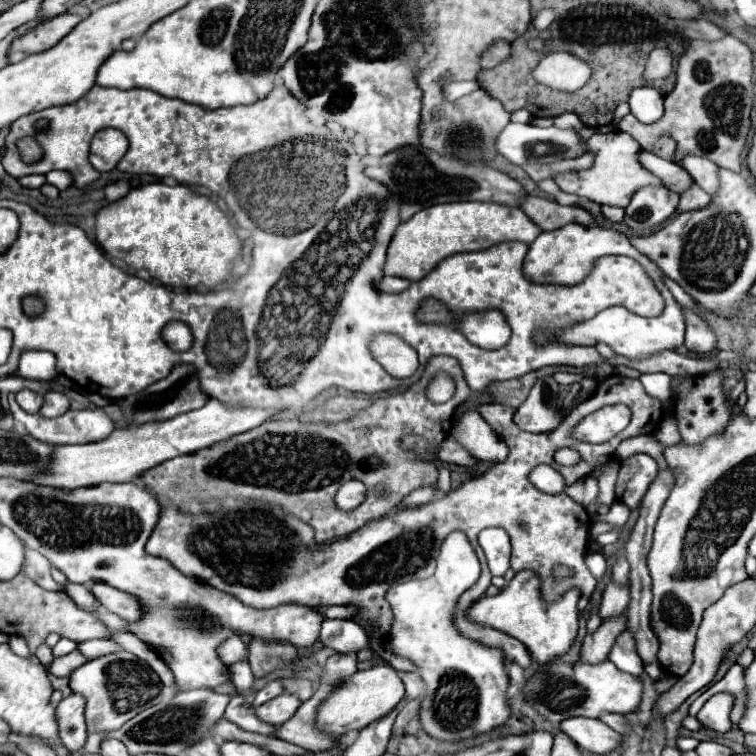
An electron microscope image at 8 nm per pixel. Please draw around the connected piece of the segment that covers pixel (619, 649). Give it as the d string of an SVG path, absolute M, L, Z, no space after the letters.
M624 630L618 636L618 640L614 642L614 646L610 650L608 660L614 662L622 672L628 672L632 676L640 676L644 672L644 664L638 656L638 650L636 650L634 634L630 634L630 630Z

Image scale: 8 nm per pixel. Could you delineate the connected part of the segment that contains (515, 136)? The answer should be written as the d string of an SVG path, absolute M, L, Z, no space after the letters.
M510 122L502 134L498 136L498 140L494 142L496 152L506 156L512 164L552 164L556 160L562 158L576 158L580 154L580 146L578 140L584 138L588 140L592 134L596 134L596 128L582 128L582 130L560 130L560 128L536 128L530 124L514 124Z

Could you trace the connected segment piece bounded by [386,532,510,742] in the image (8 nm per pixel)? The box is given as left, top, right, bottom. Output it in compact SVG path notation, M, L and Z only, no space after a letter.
M452 532L442 544L436 574L428 580L399 580L388 588L386 600L392 606L394 622L388 642L396 654L418 664L426 682L426 696L420 704L422 730L446 742L468 740L492 732L510 720L508 686L510 678L504 652L494 646L462 636L454 624L458 598L480 576L480 562L464 532Z

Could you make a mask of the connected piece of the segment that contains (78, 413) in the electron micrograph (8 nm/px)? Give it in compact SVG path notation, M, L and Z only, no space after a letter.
M14 393L8 395L8 403L14 420L18 420L26 428L26 432L30 436L34 436L36 440L48 442L48 444L90 444L90 442L98 442L98 440L110 436L110 432L114 432L114 428L116 428L114 422L106 416L106 412L102 408L96 408L96 410L68 410L66 414L48 420L42 414L28 414L28 412L24 412L16 404Z

